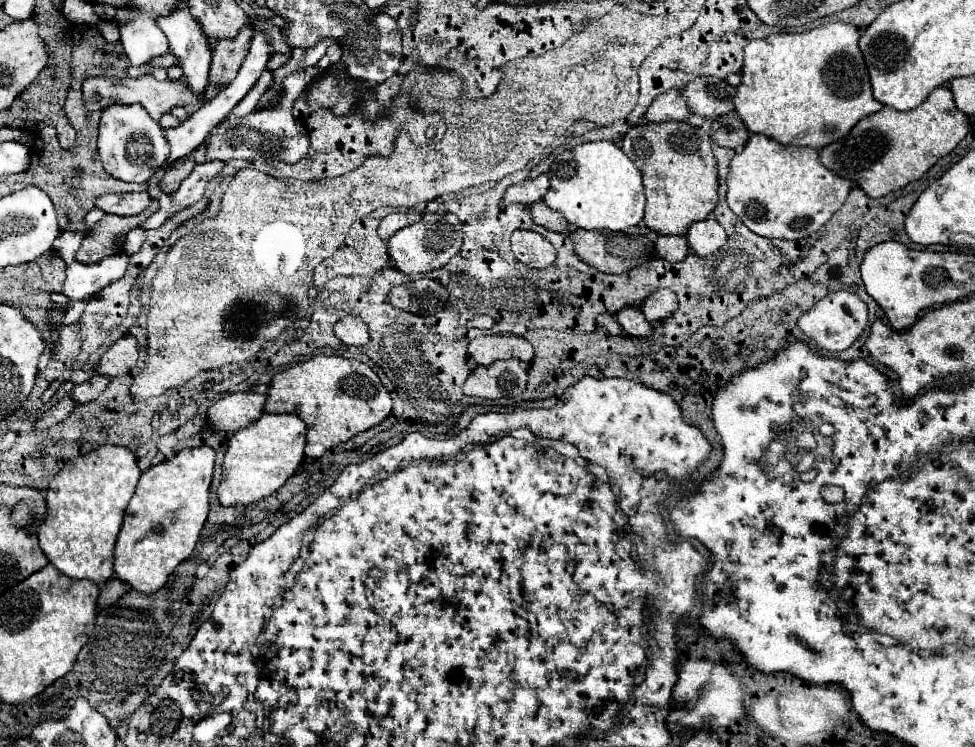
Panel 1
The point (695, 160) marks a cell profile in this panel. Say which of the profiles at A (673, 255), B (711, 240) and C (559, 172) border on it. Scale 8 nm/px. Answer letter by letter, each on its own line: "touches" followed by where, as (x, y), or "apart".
A: touches (670, 234)
B: touches (696, 222)
C: touches (641, 176)

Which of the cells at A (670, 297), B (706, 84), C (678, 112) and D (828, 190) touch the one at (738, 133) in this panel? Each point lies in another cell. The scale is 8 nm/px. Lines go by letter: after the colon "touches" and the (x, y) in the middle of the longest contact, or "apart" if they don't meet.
A: apart
B: touches (723, 114)
C: apart
D: touches (744, 144)

